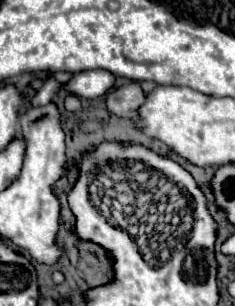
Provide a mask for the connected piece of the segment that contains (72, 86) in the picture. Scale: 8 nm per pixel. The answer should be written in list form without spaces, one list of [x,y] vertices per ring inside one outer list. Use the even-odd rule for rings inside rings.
[[[102,68],[76,72],[66,84],[62,84],[62,88],[68,94],[74,94],[78,98],[100,98],[106,96],[114,86],[116,86],[116,76]]]

